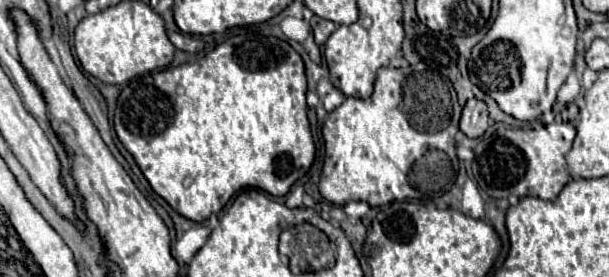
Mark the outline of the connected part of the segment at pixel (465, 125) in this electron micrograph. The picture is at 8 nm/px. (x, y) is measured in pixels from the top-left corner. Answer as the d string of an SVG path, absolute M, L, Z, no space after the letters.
M476 101L476 107L472 109L472 113L468 113L460 119L460 129L468 137L482 137L486 133L486 129L488 129L488 109L486 109L484 101Z

